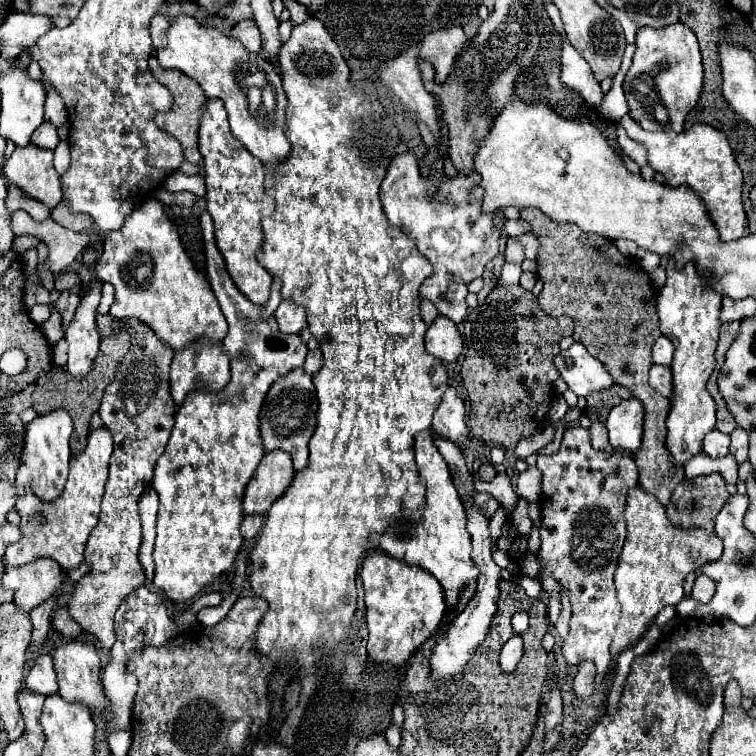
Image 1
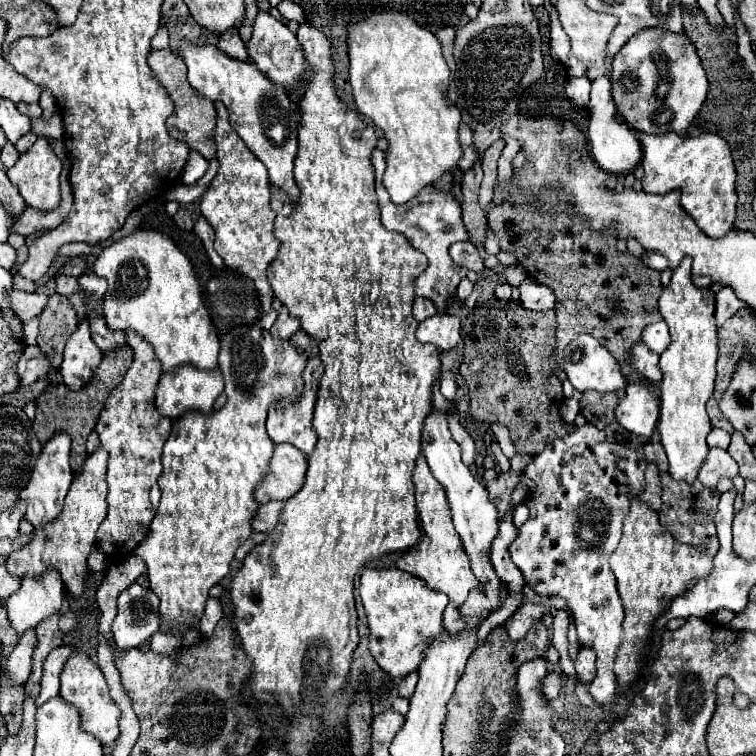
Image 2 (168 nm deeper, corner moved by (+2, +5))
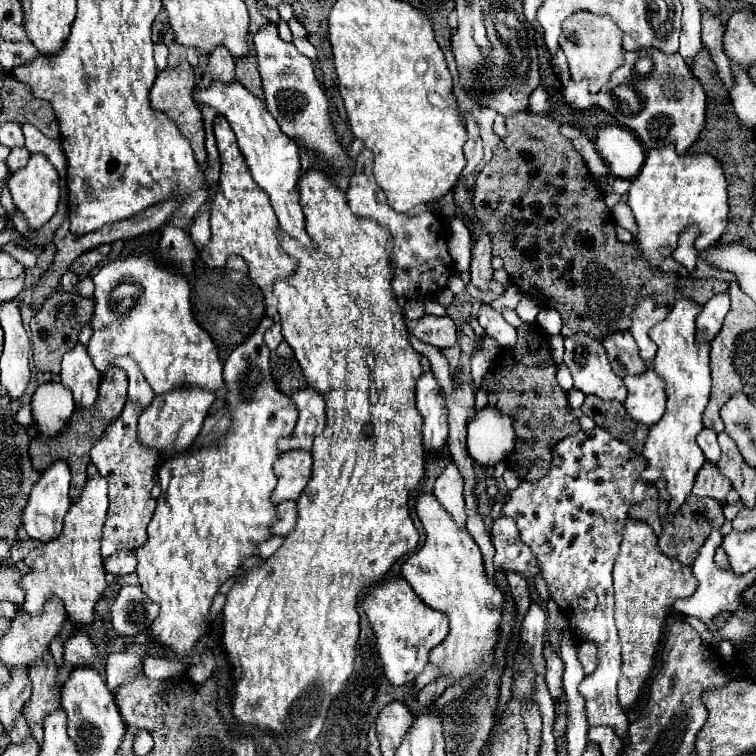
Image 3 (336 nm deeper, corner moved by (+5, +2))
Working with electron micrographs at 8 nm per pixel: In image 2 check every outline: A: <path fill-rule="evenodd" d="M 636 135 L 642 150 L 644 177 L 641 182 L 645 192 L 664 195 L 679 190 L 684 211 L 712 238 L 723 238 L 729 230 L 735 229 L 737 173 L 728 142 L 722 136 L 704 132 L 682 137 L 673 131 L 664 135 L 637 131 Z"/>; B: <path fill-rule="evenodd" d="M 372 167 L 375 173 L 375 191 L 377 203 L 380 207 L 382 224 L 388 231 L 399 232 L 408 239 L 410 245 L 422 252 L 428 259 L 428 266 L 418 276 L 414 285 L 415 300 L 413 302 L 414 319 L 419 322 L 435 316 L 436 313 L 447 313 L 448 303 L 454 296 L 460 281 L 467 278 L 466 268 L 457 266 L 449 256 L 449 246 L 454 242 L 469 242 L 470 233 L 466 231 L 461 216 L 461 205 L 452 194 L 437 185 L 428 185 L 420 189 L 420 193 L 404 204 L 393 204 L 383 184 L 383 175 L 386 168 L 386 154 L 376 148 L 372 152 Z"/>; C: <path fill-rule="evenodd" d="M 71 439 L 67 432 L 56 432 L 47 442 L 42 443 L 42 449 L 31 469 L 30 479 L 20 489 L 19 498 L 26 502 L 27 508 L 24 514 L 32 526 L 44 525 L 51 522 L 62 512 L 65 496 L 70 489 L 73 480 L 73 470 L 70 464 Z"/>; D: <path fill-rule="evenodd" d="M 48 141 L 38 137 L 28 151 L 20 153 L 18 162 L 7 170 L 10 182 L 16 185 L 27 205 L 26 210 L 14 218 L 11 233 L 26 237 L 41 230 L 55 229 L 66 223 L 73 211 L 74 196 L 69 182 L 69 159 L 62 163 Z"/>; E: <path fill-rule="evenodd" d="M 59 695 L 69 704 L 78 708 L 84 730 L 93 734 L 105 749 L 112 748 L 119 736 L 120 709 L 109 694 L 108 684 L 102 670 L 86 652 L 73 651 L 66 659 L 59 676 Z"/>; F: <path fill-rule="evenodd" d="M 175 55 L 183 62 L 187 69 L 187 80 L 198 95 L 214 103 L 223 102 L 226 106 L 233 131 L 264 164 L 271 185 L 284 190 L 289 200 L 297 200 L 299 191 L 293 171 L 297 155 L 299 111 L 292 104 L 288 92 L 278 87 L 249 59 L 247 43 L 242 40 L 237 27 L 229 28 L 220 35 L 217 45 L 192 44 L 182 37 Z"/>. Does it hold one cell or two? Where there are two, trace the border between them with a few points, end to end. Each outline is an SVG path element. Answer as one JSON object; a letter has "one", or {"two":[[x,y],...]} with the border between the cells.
{"A":"one","B":{"two":[[415,297],[423,296],[429,299],[437,312]]},"C":"one","D":{"two":[[63,163],[58,178],[58,204],[46,210],[27,207]]},"E":"one","F":{"two":[[217,45],[222,51],[236,59],[249,60]]}}

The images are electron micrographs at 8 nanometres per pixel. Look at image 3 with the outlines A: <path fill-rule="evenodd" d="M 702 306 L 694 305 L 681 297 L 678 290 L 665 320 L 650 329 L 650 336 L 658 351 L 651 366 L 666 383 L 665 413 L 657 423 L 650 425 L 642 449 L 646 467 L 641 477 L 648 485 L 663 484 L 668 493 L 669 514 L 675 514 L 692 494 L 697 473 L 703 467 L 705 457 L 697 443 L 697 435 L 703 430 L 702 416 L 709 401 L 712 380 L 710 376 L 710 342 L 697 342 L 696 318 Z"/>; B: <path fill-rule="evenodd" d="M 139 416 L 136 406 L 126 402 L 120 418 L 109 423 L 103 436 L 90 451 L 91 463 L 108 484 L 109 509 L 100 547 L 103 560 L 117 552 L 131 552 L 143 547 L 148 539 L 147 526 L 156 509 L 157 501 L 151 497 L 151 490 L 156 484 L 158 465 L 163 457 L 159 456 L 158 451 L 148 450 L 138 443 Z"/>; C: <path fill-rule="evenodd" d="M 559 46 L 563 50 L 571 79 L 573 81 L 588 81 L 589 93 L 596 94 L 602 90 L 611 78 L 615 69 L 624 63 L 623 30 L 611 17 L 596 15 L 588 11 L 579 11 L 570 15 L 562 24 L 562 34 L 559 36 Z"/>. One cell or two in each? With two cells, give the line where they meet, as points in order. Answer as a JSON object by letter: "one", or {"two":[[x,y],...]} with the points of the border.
{"A":"one","B":"one","C":"one"}

